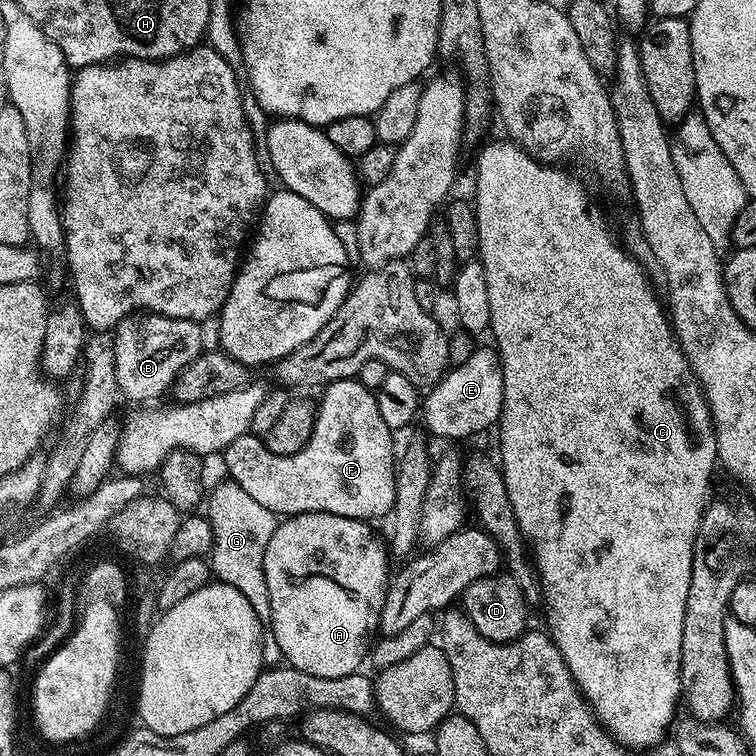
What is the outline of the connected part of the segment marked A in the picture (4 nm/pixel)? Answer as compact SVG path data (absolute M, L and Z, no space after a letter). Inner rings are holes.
M307 512L281 519L277 523L274 535L270 537L270 543L266 545L266 562L264 563L264 573L266 574L266 590L270 594L270 614L272 615L272 625L274 626L274 638L280 647L281 657L291 667L298 670L306 670L306 674L318 674L318 678L342 678L351 672L361 671L366 657L370 652L370 641L373 639L372 631L377 631L384 599L388 593L388 560L390 552L385 541L380 540L372 533L373 525L363 520L354 518L342 518L338 514L329 512Z

